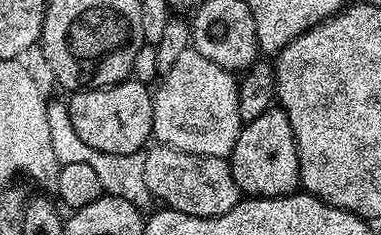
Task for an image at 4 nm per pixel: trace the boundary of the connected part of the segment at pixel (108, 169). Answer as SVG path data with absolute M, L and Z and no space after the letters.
M53 99L46 103L47 122L50 125L51 148L54 149L56 160L61 166L67 164L86 164L95 170L99 177L101 189L104 193L113 195L117 199L127 200L128 203L135 204L138 210L146 211L153 204L153 197L150 189L147 188L146 176L144 175L144 165L146 164L145 151L135 153L107 153L100 152L89 144L84 144L79 134L75 132L74 125L71 124L68 103Z

